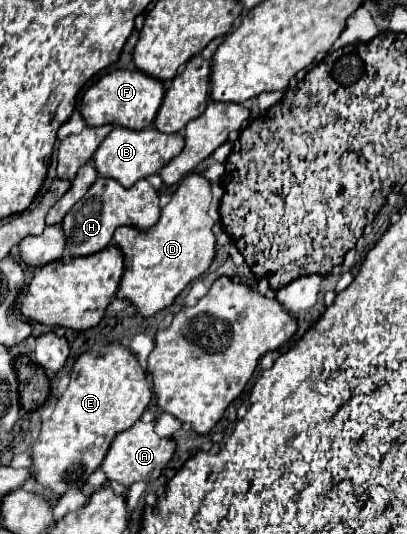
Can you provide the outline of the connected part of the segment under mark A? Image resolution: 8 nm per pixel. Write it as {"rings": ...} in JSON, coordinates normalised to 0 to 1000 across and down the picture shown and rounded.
{"rings":[[[334,788],[319,803],[310,803],[305,811],[295,811],[280,822],[280,830],[275,830],[275,837],[270,837],[270,845],[265,845],[265,852],[260,852],[256,867],[251,867],[251,882],[265,893],[265,901],[290,901],[290,904],[300,904],[310,912],[334,904],[334,901],[364,904],[364,901],[378,901],[378,897],[388,897],[398,890],[398,882],[408,878],[413,863],[428,852],[428,841],[432,841],[432,830],[423,822],[388,818],[378,811],[373,792]]]}

